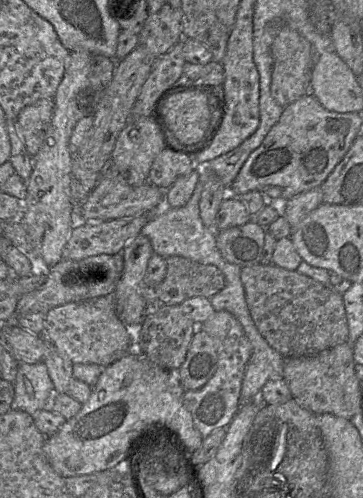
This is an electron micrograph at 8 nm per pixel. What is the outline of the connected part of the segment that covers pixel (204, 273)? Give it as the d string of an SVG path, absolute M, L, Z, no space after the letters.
M181 256L166 257L165 262L166 275L152 289L154 304L180 305L196 296L210 298L225 287L225 277L214 265Z

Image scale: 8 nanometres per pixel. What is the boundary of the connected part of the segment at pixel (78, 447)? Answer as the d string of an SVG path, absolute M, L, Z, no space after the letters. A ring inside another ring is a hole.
M130 351L104 368L96 385L92 387L89 399L55 434L46 437L43 451L54 471L63 478L111 470L124 461L129 442L134 437L146 427L159 424L175 430L190 452L194 452L200 448L204 438L184 405L185 391L178 369L165 369L149 360L140 351Z

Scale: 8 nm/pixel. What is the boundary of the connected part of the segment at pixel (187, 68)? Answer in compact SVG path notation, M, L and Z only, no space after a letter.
M211 60L207 64L185 62L180 78L172 86L203 88L208 86L222 87L224 69L221 63Z

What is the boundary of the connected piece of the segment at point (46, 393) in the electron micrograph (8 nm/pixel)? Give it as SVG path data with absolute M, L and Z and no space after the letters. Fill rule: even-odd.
M44 361L29 364L18 363L11 410L22 410L34 415L38 410L49 408L57 392Z

